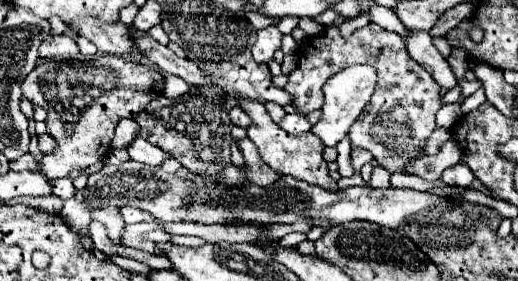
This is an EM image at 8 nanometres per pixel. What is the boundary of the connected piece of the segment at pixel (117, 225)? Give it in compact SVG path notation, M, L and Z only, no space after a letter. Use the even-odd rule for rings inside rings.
M105 206L105 210L93 210L93 220L99 220L107 228L107 236L115 246L121 244L121 230L125 228L125 222L119 214L119 210Z

